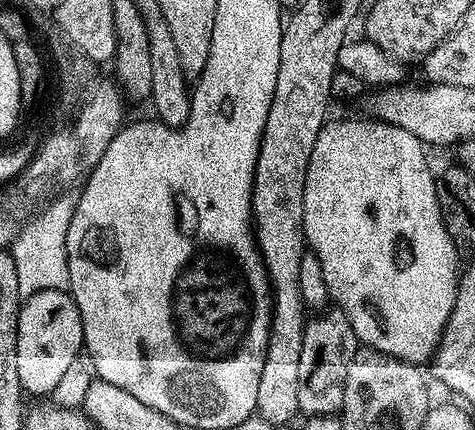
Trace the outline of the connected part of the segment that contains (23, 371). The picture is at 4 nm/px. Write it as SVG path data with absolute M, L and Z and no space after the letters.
M45 289L24 297L17 316L17 365L19 382L33 398L45 398L65 380L77 355L82 355L85 335L77 303L68 291Z

